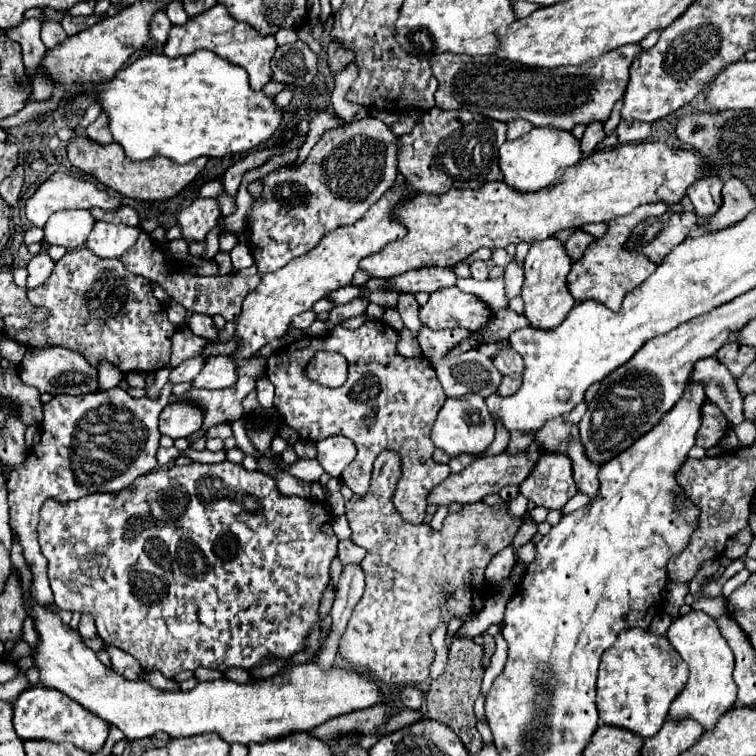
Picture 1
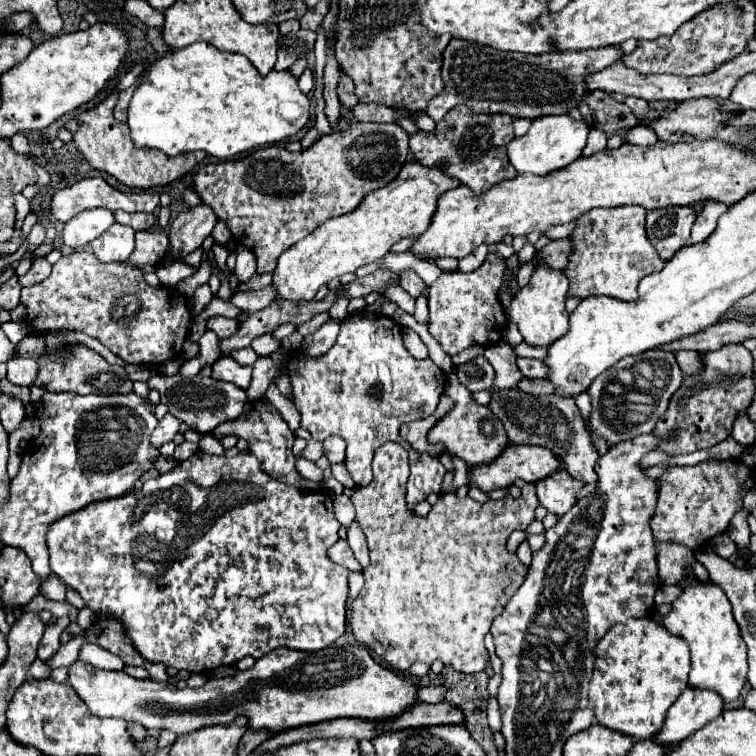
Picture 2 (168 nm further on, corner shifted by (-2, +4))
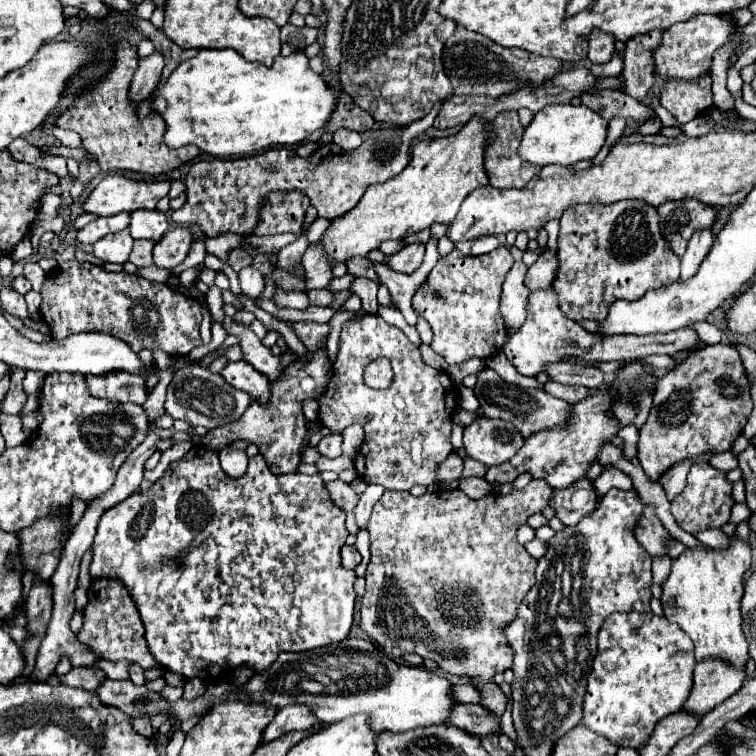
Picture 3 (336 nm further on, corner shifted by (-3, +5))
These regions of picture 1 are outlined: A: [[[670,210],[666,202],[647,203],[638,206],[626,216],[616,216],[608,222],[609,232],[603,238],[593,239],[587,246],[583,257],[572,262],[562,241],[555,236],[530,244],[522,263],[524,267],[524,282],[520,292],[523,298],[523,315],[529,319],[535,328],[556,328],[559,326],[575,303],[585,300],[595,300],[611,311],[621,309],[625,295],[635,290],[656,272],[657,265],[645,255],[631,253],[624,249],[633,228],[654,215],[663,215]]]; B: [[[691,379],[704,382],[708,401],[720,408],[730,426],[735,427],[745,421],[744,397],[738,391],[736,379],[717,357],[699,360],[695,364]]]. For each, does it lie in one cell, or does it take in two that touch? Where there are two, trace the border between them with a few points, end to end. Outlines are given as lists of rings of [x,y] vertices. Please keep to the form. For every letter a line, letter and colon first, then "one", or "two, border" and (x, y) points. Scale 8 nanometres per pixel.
A: two, border (573, 262), (566, 278), (566, 287), (577, 301)
B: one

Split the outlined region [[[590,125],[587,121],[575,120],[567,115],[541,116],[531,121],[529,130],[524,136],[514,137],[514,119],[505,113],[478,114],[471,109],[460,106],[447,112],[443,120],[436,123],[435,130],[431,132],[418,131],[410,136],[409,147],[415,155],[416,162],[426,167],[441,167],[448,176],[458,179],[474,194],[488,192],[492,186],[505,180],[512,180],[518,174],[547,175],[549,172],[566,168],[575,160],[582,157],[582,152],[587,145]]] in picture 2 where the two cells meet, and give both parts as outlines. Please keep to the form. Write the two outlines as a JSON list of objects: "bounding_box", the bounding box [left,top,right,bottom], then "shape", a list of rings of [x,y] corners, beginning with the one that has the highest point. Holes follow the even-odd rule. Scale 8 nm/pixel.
[{"bounding_box":[409,106,518,194],"shape":[[[460,106],[447,112],[443,120],[436,123],[435,130],[431,132],[418,131],[410,136],[409,147],[415,155],[416,162],[420,162],[426,167],[441,167],[448,176],[458,179],[474,194],[488,192],[492,186],[502,183],[505,180],[512,180],[518,176],[517,171],[508,160],[507,145],[514,138],[514,119],[505,113],[498,114],[478,114],[471,109]]]},{"bounding_box":[508,114,590,175],"shape":[[[569,114],[541,116],[531,121],[531,126],[524,136],[514,137],[509,142],[508,160],[518,174],[547,175],[549,172],[566,168],[581,158],[589,133],[590,125],[587,121],[575,120]]]}]

